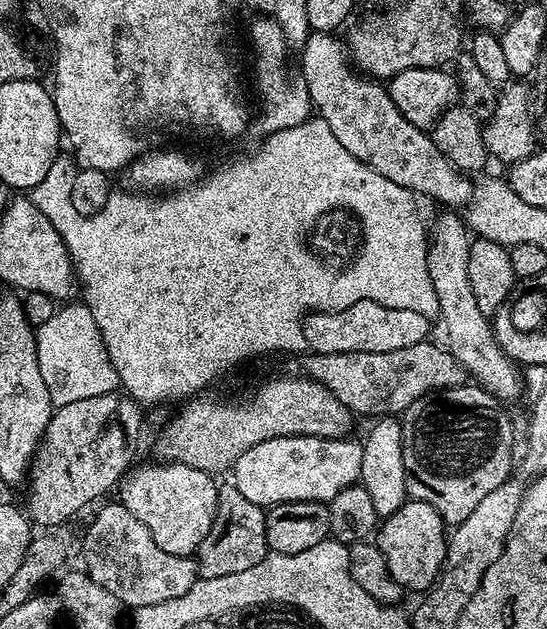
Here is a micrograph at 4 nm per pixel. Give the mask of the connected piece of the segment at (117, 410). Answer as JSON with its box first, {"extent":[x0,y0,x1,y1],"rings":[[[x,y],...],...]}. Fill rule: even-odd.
{"extent":[27,392,141,527],"rings":[[[121,392],[88,397],[54,409],[27,475],[27,514],[36,525],[60,527],[120,483],[135,462],[133,453],[141,434],[140,409],[134,399]]]}

